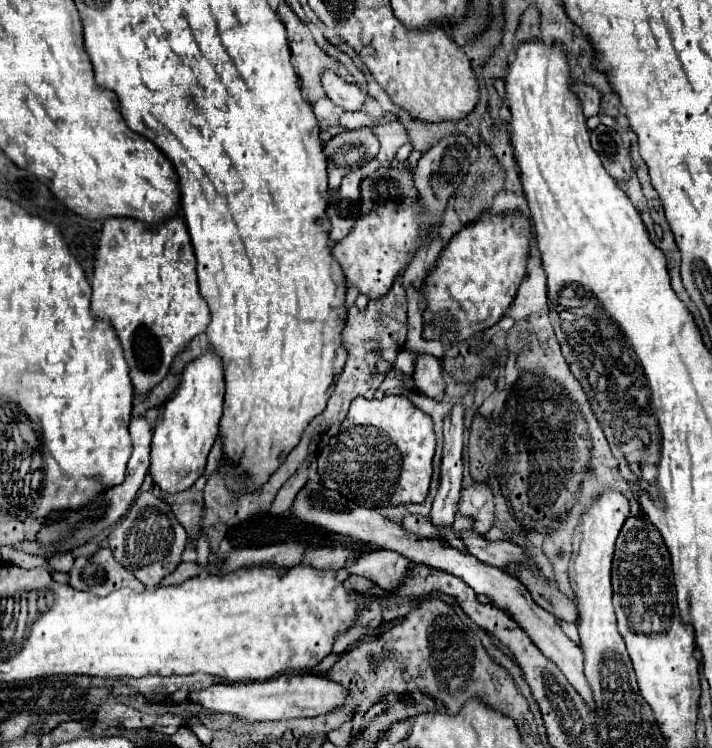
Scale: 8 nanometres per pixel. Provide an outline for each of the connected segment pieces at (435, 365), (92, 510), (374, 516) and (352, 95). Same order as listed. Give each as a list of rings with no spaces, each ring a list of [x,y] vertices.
[[[415,354],[415,370],[413,376],[415,386],[429,398],[433,400],[443,400],[443,374],[441,374],[441,364],[435,356],[429,354]]]
[[[141,416],[141,418],[133,418],[129,424],[129,434],[131,434],[131,442],[133,442],[133,452],[131,458],[127,462],[127,474],[125,480],[117,486],[111,486],[107,490],[103,490],[101,494],[97,494],[89,504],[85,504],[79,510],[63,510],[61,514],[51,514],[47,518],[41,520],[41,530],[35,534],[35,544],[39,546],[39,550],[43,552],[41,556],[45,560],[49,560],[55,554],[63,554],[63,552],[71,552],[73,548],[79,548],[87,542],[91,542],[93,538],[97,538],[99,534],[107,532],[111,526],[115,526],[123,514],[129,510],[131,502],[135,500],[139,486],[143,484],[143,478],[149,470],[149,446],[151,446],[151,424]]]
[[[307,480],[307,484],[295,496],[295,502],[291,506],[291,514],[301,522],[323,528],[323,530],[327,530],[331,534],[347,536],[347,538],[353,538],[353,540],[359,540],[359,542],[365,542],[365,544],[371,544],[371,546],[377,546],[377,548],[393,550],[393,552],[399,552],[401,556],[409,558],[411,562],[421,562],[421,564],[441,568],[445,572],[455,574],[467,586],[471,586],[475,590],[475,594],[485,594],[491,600],[491,604],[507,610],[511,614],[511,618],[539,646],[539,650],[559,666],[559,670],[573,684],[573,688],[581,694],[581,698],[593,708],[591,688],[589,688],[589,684],[587,684],[587,680],[583,676],[583,654],[581,654],[579,644],[575,644],[571,638],[567,638],[563,634],[563,630],[557,624],[557,618],[551,616],[551,612],[547,612],[545,608],[539,608],[539,604],[535,604],[533,596],[527,592],[527,588],[517,578],[511,578],[503,570],[479,562],[471,554],[461,554],[459,550],[451,548],[449,544],[439,544],[439,540],[431,540],[431,538],[421,538],[419,540],[415,536],[409,536],[399,528],[397,522],[391,522],[391,520],[383,518],[373,508],[359,506],[359,504],[347,500],[345,496],[339,496],[339,492],[325,488],[321,482]]]
[[[329,70],[323,74],[323,88],[327,96],[347,112],[359,112],[369,98],[361,88],[347,84],[345,80],[341,80],[337,74]]]

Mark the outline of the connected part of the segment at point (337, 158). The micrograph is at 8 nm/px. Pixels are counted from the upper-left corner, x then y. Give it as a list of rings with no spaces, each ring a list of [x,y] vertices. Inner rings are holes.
[[[369,128],[347,130],[325,142],[323,154],[327,158],[329,190],[337,190],[343,176],[371,162],[377,156],[377,150],[379,142]]]

